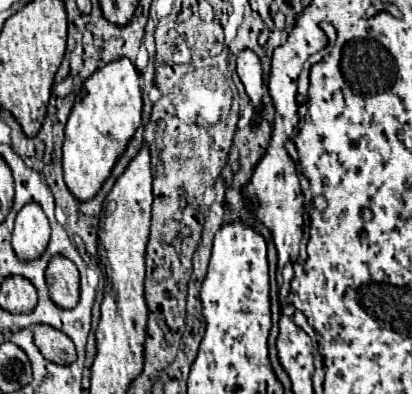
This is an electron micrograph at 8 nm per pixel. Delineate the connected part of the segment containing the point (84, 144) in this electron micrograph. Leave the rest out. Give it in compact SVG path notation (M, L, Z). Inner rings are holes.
M129 59L111 61L85 81L65 125L63 141L65 183L75 199L89 201L99 193L117 159L125 153L131 137L141 125L143 99L139 85L139 73Z

